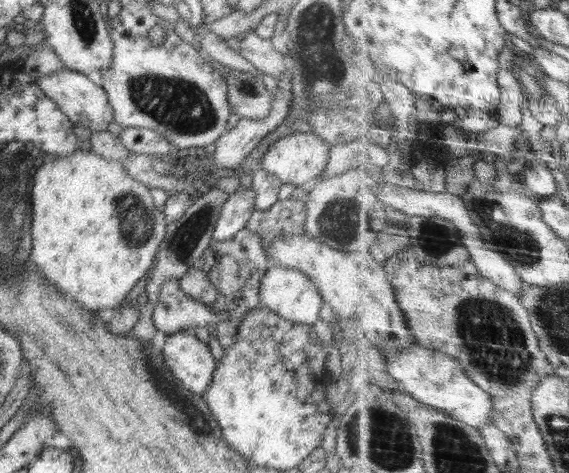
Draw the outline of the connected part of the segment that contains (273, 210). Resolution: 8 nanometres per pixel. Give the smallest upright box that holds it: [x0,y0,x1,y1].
[247,200,306,247]

